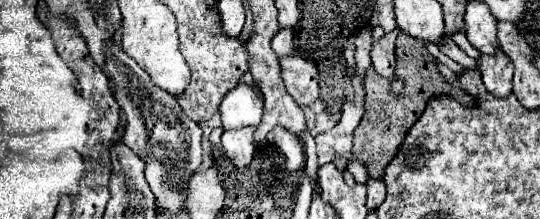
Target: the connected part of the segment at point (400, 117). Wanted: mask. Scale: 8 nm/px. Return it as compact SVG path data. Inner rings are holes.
M399 32L395 56L397 56L395 76L405 82L405 92L401 98L393 96L391 82L387 78L381 78L373 68L369 68L365 74L367 112L355 130L353 154L359 162L363 162L367 166L369 178L383 178L383 168L391 162L391 158L395 156L395 150L399 148L399 144L403 142L403 136L407 134L407 128L411 128L411 124L415 124L415 120L423 114L423 108L433 94L449 94L455 100L461 100L463 104L473 104L473 100L467 92L463 92L455 84L443 80L443 76L435 68L433 56L427 52L425 44L419 38L413 38L405 32Z

